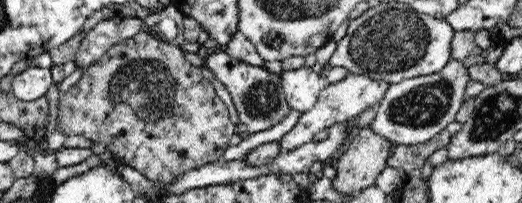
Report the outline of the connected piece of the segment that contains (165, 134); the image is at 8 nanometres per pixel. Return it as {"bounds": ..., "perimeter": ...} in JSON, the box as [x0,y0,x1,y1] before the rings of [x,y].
{"bounds":[57,31,237,185],"perimeter":[[[143,31],[134,37],[126,39],[124,42],[112,46],[106,54],[94,62],[88,69],[84,70],[80,80],[68,92],[64,93],[64,96],[59,100],[57,122],[59,122],[59,126],[66,137],[69,134],[81,134],[84,138],[92,141],[92,143],[104,144],[106,148],[110,149],[110,153],[114,157],[123,161],[124,165],[131,166],[138,172],[141,172],[146,178],[154,182],[157,180],[164,185],[173,183],[178,177],[181,177],[188,171],[222,160],[225,150],[231,146],[230,140],[232,136],[237,134],[236,126],[230,121],[228,109],[226,109],[224,102],[216,95],[214,86],[208,80],[203,79],[202,70],[186,61],[185,52],[182,52],[178,45],[163,42],[157,36],[152,37]]]}

